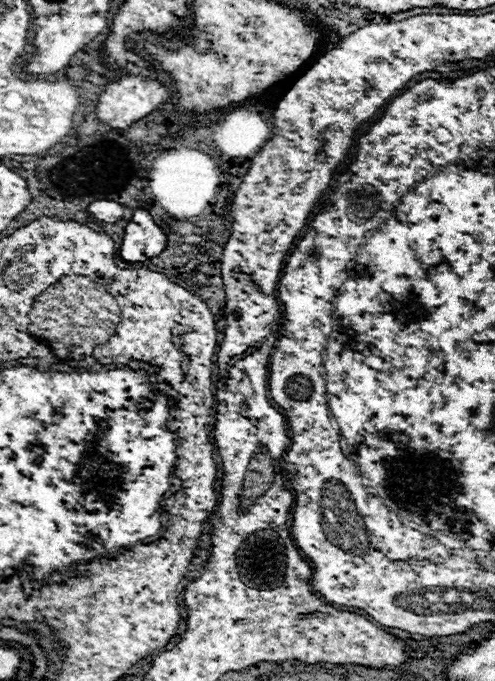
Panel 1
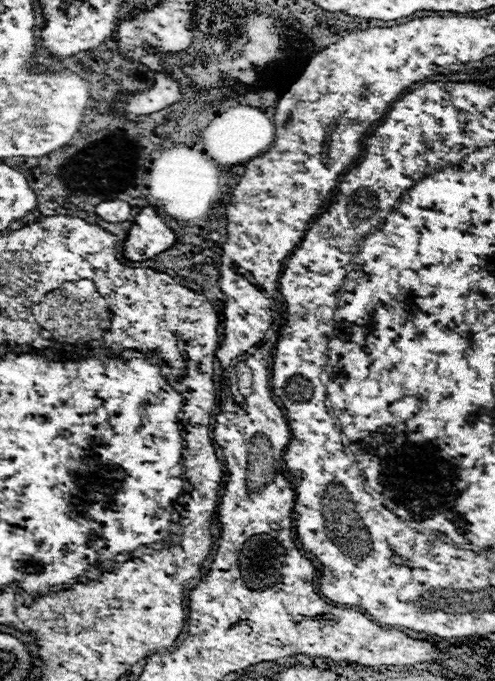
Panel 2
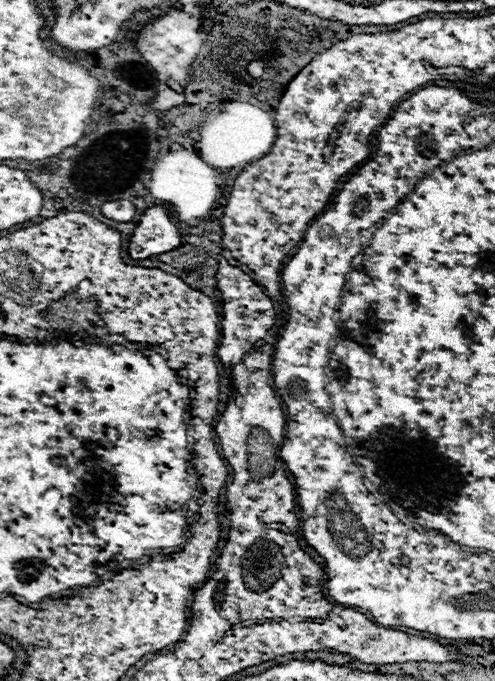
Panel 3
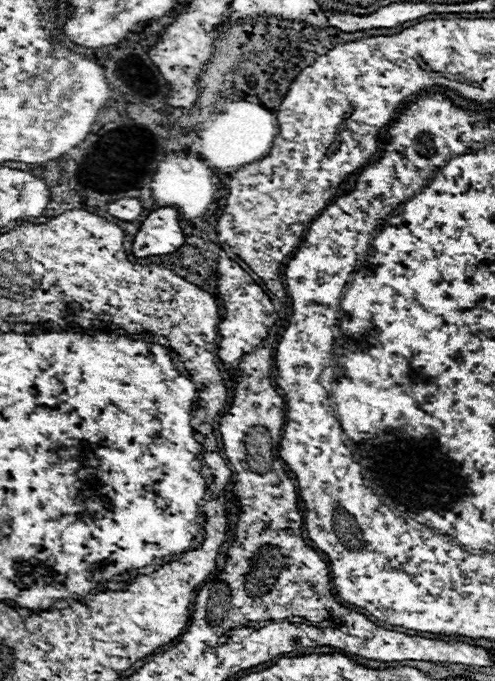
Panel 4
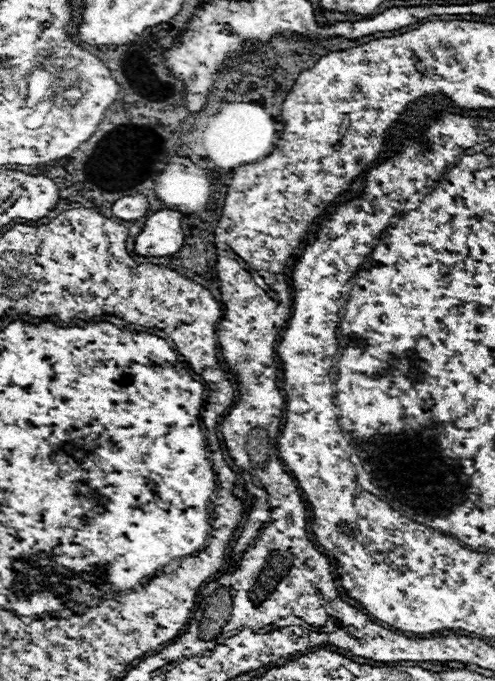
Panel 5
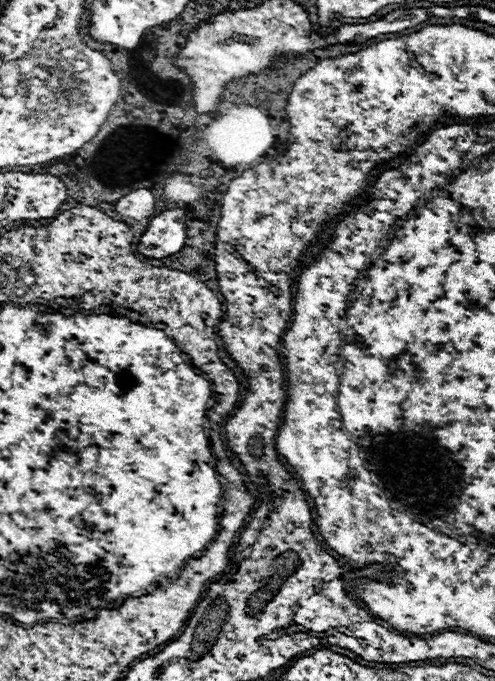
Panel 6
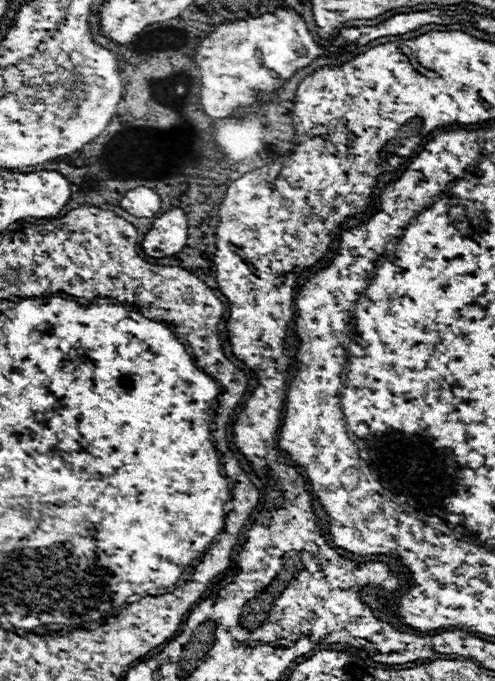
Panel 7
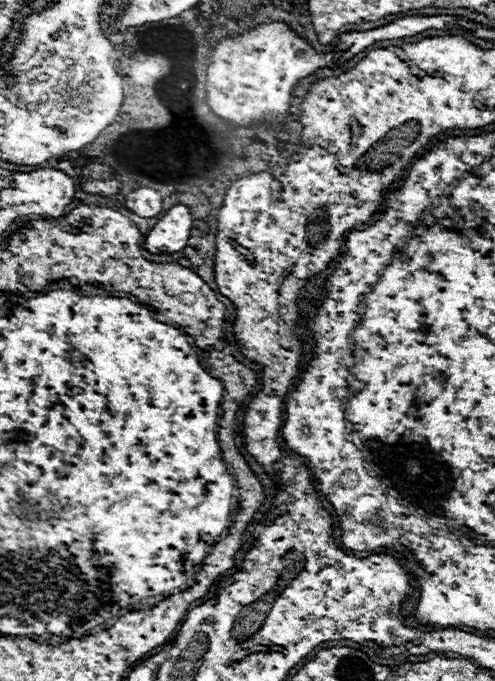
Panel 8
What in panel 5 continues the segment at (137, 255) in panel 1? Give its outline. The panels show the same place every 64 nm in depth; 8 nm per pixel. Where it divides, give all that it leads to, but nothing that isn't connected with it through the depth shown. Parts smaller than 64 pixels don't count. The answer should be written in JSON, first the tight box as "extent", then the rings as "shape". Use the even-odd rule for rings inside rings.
{"extent":[134,208,184,256],"shape":[[[164,208],[152,216],[148,216],[144,230],[138,234],[134,252],[138,256],[170,256],[184,246],[184,230],[182,230],[182,212]]]}

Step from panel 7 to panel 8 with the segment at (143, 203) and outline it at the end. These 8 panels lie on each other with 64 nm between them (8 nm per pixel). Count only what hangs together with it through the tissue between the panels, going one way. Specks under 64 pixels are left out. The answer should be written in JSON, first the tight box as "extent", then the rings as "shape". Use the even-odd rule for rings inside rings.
{"extent":[124,188,162,218],"shape":[[[138,188],[126,196],[124,206],[142,218],[154,218],[162,212],[162,196],[154,188]]]}

